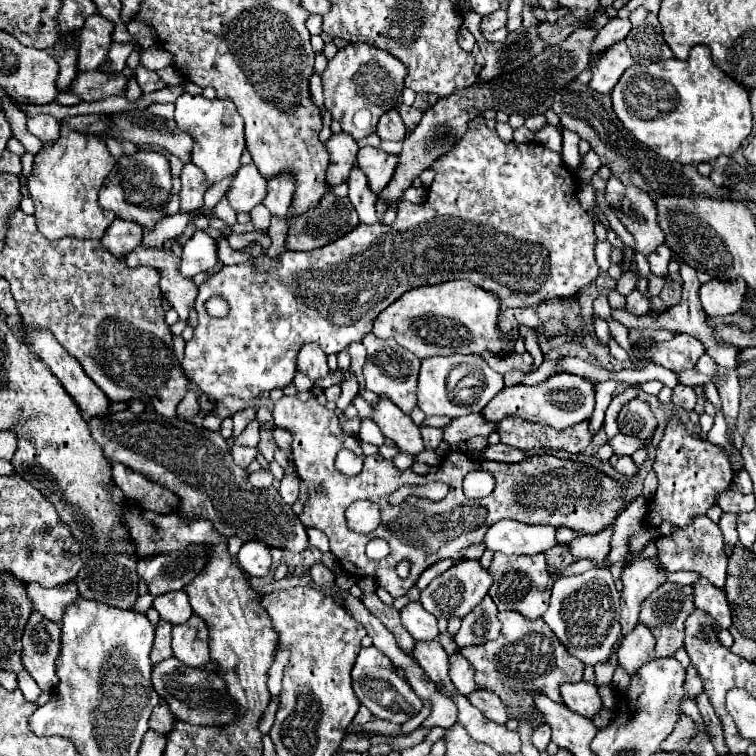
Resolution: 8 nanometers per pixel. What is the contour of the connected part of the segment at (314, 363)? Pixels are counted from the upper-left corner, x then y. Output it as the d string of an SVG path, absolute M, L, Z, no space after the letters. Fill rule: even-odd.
M310 342L298 352L298 370L306 374L310 380L324 378L328 374L328 364L326 364L326 352L316 344Z

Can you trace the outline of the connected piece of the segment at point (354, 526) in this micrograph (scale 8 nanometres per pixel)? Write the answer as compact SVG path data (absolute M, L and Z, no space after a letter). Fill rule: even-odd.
M358 500L348 506L346 522L350 530L368 534L376 530L380 524L380 506L372 500Z

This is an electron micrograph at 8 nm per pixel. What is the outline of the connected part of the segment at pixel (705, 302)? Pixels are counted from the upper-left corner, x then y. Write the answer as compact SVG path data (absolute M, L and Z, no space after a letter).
M710 280L700 286L700 302L706 316L726 316L742 308L746 294L744 282Z

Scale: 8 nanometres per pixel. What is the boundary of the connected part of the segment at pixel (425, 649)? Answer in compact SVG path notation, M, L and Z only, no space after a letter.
M430 640L430 642L416 642L412 656L416 662L422 666L422 670L432 678L436 686L444 686L446 694L454 694L450 678L448 678L448 654L442 648L440 640Z

